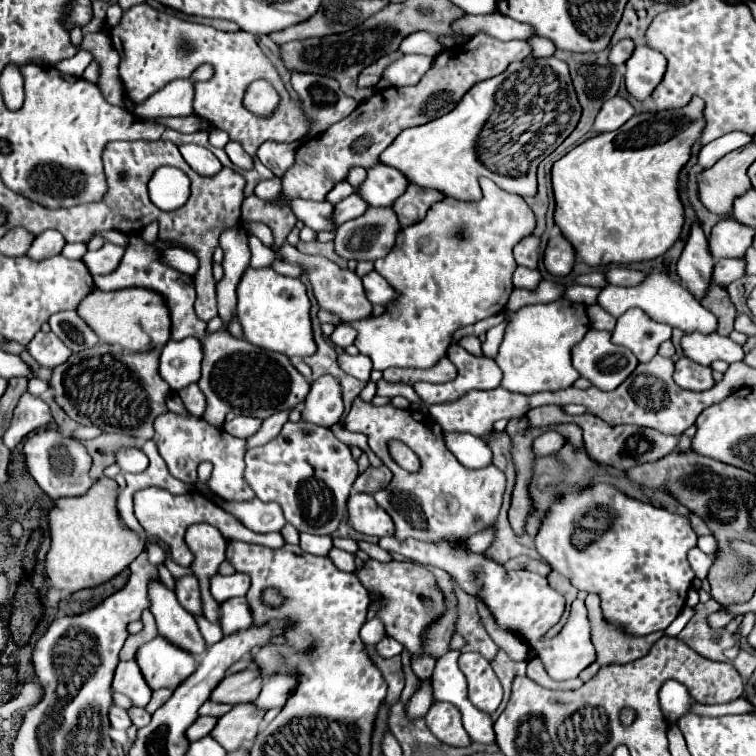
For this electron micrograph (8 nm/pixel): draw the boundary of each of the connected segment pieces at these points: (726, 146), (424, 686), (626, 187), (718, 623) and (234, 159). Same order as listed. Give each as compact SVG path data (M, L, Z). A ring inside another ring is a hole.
M733 131L733 133L727 133L727 135L723 135L723 137L707 143L707 145L701 149L701 153L699 153L699 165L701 165L703 169L709 169L709 167L715 165L723 155L727 155L727 153L731 153L731 151L735 151L735 149L751 143L751 141L753 141L751 135L735 133L735 131Z
M423 681L421 683L421 689L415 693L415 697L411 697L411 701L407 703L407 715L417 719L417 717L423 717L429 707L433 703L433 693L431 693L431 683Z
M693 97L693 101L683 109L667 109L663 113L635 113L621 129L599 133L555 161L551 171L557 203L555 223L573 243L581 261L587 265L607 267L655 259L679 239L685 223L685 207L679 197L679 175L691 157L691 147L705 129L703 109L703 101Z
M717 611L717 613L711 613L711 615L707 617L707 623L709 623L709 627L711 627L713 631L717 631L717 629L725 627L725 625L727 625L729 621L731 621L731 617L729 617L727 613L723 613L723 611Z
M229 141L229 143L225 145L225 153L227 153L227 157L231 159L231 163L233 163L237 169L243 169L243 171L251 169L251 157L245 153L245 149L241 147L241 143Z

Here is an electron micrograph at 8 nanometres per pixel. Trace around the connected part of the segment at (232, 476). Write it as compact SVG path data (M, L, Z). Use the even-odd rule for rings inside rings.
M163 413L163 417L155 419L155 441L159 447L159 455L165 459L169 473L183 483L195 485L197 481L197 467L201 461L213 463L213 473L207 481L207 487L219 495L221 499L229 501L249 501L255 497L253 489L247 485L243 471L245 471L245 453L247 453L247 439L231 437L225 429L215 429L201 417L193 415L177 415L177 413Z

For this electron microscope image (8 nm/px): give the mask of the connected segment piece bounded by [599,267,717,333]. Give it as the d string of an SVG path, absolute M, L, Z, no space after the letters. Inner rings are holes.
M649 269L645 273L643 283L633 285L633 287L617 287L617 285L607 285L601 293L599 293L599 305L603 309L607 309L613 317L621 317L627 309L643 309L653 321L659 323L667 323L671 327L677 327L685 333L691 331L701 331L701 333L713 333L717 329L717 319L711 311L707 311L695 297L693 293L683 287L681 283L673 281L665 271L661 269Z

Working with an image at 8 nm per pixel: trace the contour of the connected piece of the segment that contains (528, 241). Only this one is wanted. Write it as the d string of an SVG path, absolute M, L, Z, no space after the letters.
M535 235L525 237L515 247L515 261L517 261L517 265L537 269L537 265L539 265L539 239Z

